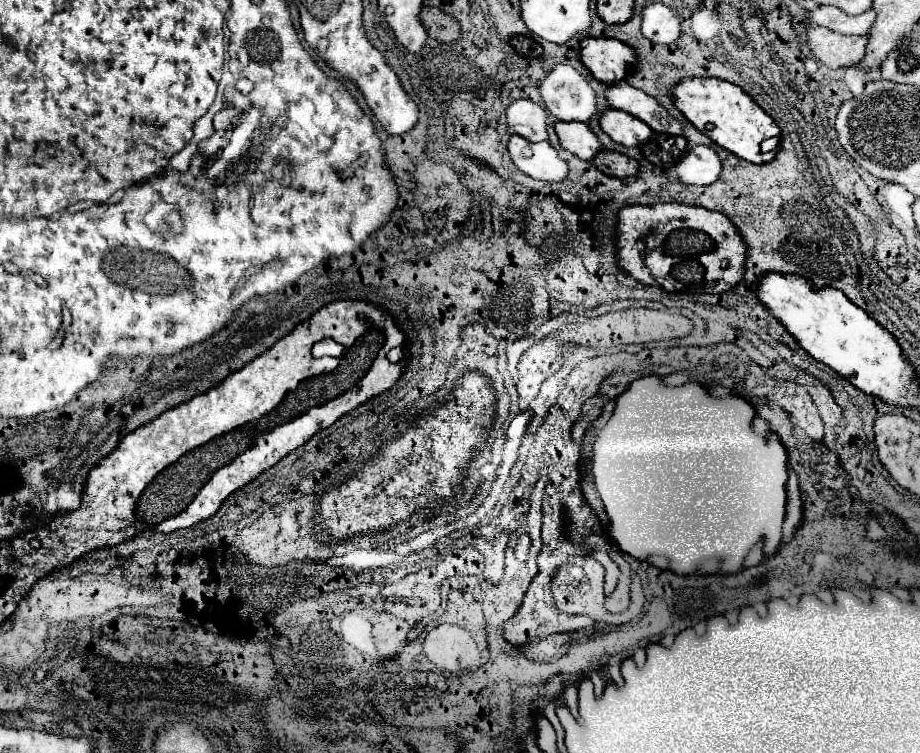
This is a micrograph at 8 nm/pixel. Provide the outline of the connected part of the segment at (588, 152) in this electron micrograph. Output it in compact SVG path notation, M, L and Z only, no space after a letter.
M558 121L558 123L554 123L554 131L558 135L560 147L580 159L590 161L592 157L596 157L598 149L602 149L598 137L588 129L586 123Z

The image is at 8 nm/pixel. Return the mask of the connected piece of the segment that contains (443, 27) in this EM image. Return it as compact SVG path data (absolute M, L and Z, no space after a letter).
M422 7L420 21L426 27L426 33L436 41L454 41L460 37L460 29L454 21L454 17L446 15L444 11L436 7Z

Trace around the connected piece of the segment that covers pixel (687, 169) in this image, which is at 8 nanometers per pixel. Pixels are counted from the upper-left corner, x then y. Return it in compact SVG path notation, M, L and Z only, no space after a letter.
M706 145L692 147L676 165L676 181L682 185L710 185L720 177L722 161Z

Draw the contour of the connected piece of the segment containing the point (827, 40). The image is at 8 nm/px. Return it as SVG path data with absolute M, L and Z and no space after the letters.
M808 27L806 31L806 43L814 57L830 67L854 67L864 57L866 37L860 35L840 35L826 27Z

